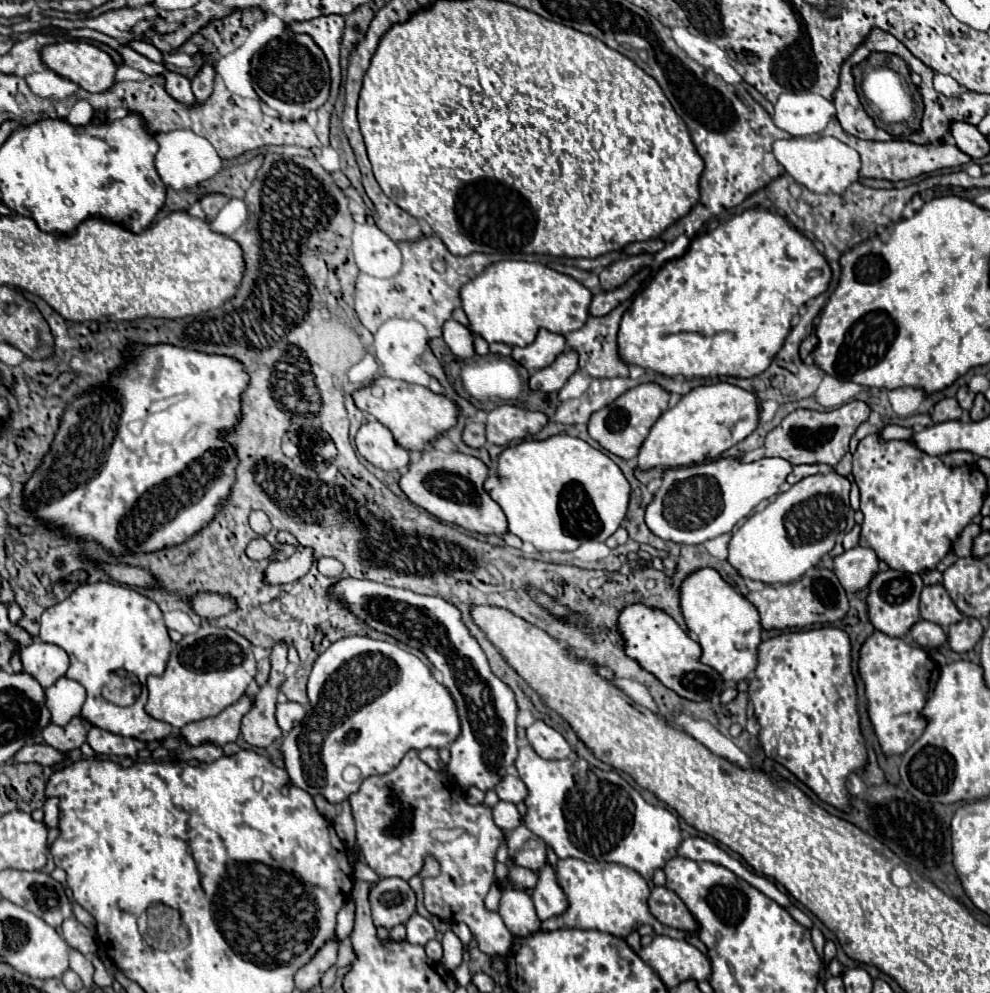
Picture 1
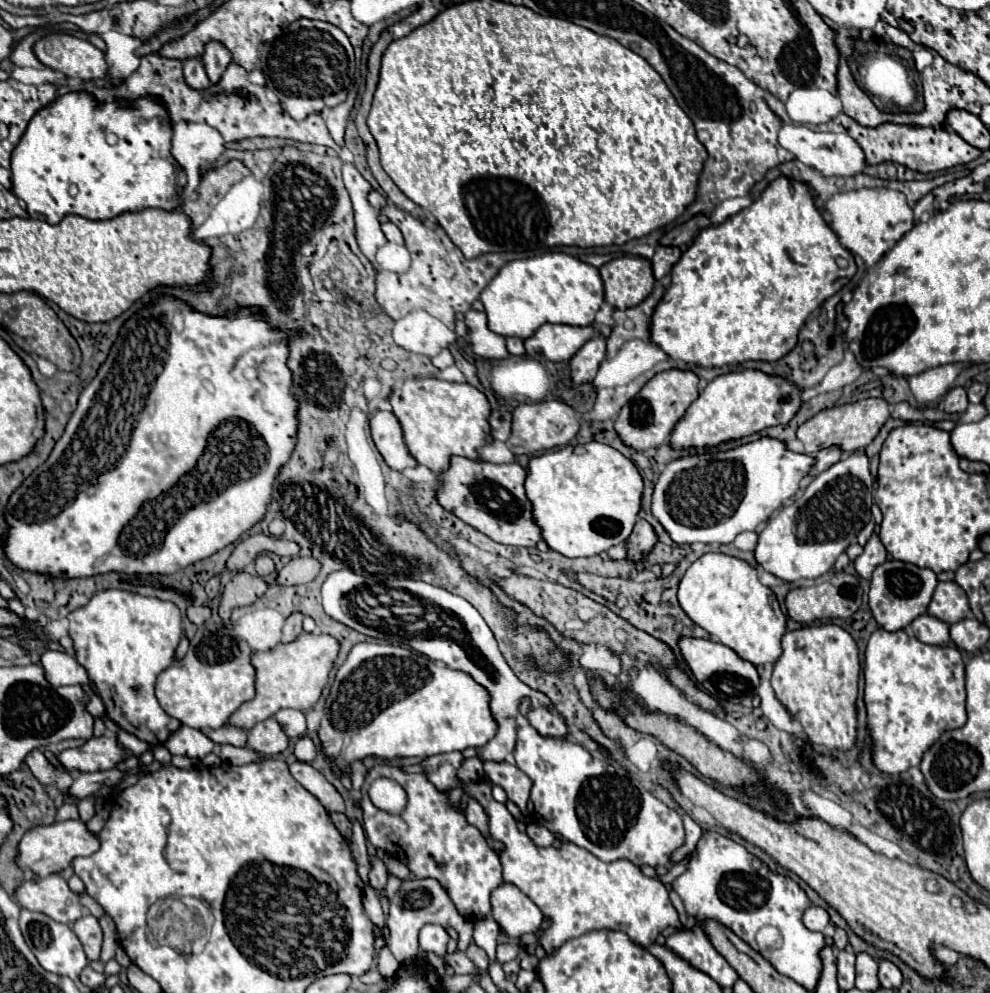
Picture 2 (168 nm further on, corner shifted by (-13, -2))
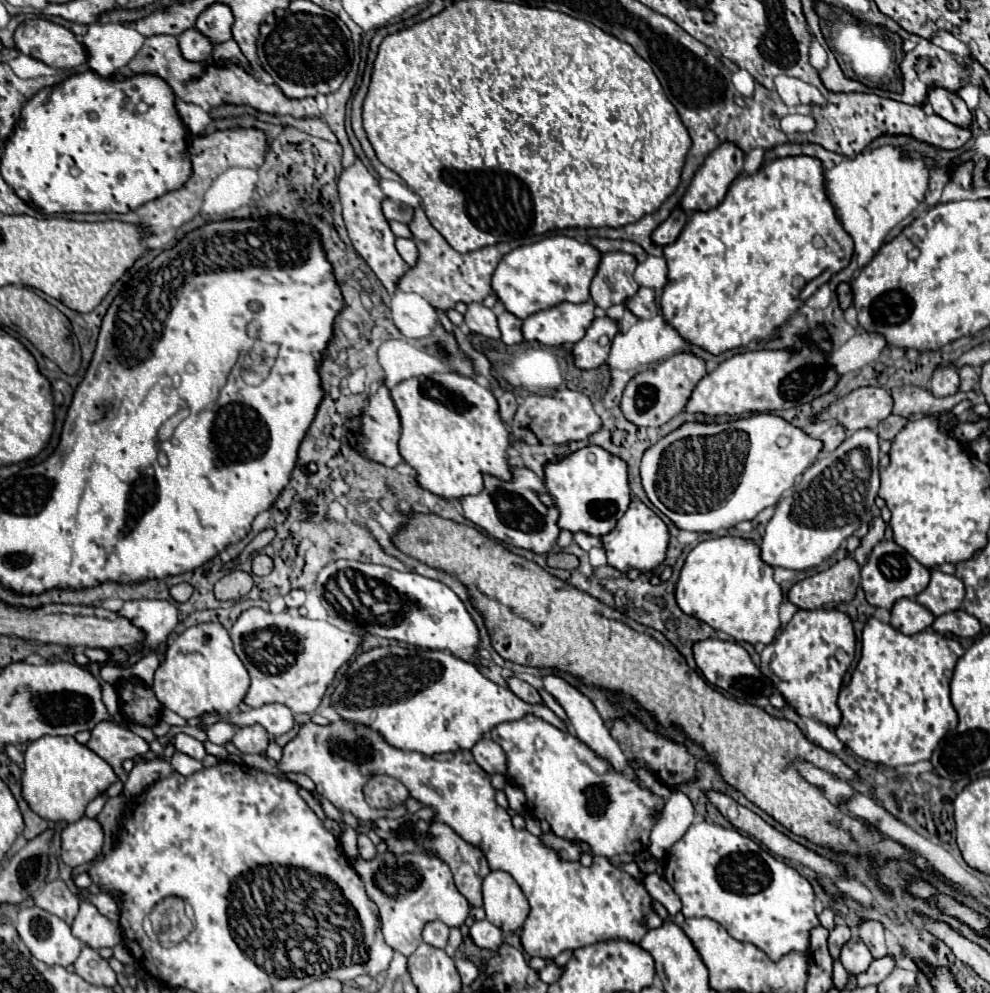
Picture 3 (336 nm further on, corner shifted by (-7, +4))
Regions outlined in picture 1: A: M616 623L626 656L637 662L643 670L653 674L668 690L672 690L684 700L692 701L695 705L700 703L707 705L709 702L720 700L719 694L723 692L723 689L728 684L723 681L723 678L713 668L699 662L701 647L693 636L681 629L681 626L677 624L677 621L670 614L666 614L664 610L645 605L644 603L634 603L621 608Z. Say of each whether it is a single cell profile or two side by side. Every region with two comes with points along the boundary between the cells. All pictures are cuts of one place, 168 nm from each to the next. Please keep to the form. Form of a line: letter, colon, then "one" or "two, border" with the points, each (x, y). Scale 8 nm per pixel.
A: one

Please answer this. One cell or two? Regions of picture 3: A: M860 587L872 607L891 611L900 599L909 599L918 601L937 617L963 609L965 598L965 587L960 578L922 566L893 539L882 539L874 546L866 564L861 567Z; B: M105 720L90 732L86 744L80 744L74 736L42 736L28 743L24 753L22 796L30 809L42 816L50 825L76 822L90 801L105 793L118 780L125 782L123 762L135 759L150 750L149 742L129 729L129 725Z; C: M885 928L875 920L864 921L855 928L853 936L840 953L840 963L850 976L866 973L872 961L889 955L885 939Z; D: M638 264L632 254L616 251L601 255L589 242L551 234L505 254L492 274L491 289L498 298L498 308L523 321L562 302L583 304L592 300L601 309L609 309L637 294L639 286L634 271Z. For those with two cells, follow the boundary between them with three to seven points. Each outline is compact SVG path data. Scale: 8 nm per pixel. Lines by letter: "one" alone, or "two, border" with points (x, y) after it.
A: two, border (932, 570), (927, 586), (915, 599)
B: two, border (84, 745), (97, 754), (119, 779)
C: two, border (855, 931), (865, 945), (874, 959)
D: two, border (601, 255), (589, 286), (591, 299)

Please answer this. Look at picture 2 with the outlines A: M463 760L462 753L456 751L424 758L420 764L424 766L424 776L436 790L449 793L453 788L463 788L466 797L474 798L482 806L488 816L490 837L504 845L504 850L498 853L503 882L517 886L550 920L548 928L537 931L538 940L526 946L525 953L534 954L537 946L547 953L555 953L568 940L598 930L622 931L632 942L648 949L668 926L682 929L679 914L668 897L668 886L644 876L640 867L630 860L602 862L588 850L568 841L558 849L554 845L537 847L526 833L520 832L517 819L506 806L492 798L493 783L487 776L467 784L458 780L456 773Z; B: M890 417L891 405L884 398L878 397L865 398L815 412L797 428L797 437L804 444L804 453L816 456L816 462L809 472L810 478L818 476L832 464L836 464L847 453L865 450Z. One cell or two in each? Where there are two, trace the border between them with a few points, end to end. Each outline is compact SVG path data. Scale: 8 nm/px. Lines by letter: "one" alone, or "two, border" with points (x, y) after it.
A: one
B: two, border (845, 454), (838, 446), (833, 444), (822, 447), (816, 455)

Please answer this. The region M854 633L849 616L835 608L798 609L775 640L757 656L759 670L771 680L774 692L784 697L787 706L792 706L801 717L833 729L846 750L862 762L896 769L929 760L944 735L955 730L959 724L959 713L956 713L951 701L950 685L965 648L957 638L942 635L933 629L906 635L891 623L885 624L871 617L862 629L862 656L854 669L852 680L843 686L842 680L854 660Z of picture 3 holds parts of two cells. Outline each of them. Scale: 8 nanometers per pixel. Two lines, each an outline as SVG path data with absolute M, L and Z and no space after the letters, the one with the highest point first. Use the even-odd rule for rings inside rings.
M835 608L801 610L792 616L788 625L780 630L775 640L767 644L757 656L759 670L771 680L774 692L778 692L788 702L789 707L803 718L810 718L824 726L836 729L842 720L842 711L838 707L838 698L843 688L845 674L854 660L856 637L853 624L846 613Z
M871 617L862 629L862 656L852 674L852 680L843 686L838 698L842 711L840 725L833 729L848 752L867 764L897 768L929 760L932 751L950 730L959 724L951 701L951 681L958 660L964 655L965 648L957 638L942 635L933 629L906 635L891 623L885 624Z

